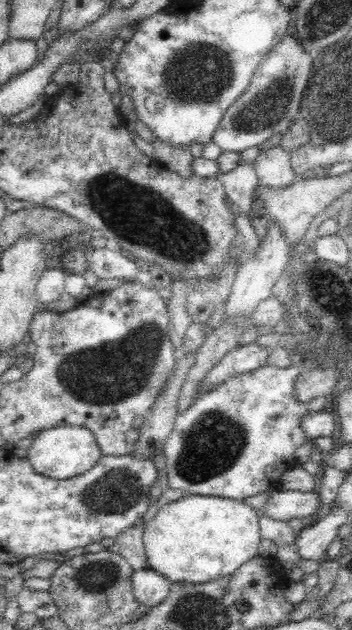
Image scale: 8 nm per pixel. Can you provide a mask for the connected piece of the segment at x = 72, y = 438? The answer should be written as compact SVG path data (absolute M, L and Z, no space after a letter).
M68 425L47 428L36 433L26 456L36 473L57 480L67 480L87 472L98 464L100 457L101 452L93 434L88 429Z

